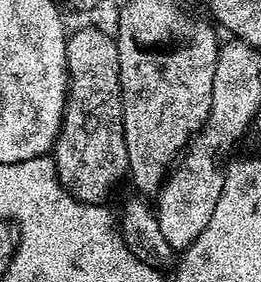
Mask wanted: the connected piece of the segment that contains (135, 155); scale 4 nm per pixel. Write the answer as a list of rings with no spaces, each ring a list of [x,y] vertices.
[[[216,27],[203,30],[203,42],[195,46],[175,48],[175,54],[143,54],[135,42],[123,38],[123,70],[119,73],[119,83],[123,93],[123,131],[125,132],[125,152],[129,152],[127,172],[138,193],[143,196],[158,195],[169,171],[177,159],[187,149],[187,143],[203,129],[209,112],[213,108],[213,72],[217,68],[217,56],[221,52],[219,34]]]

